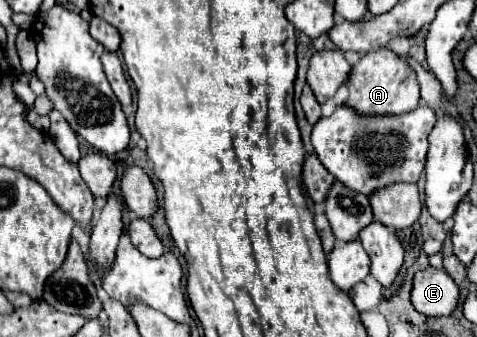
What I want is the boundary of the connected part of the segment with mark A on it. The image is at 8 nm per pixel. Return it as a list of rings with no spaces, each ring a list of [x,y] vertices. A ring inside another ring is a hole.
[[[379,48],[367,52],[357,66],[353,66],[347,78],[349,96],[343,102],[347,108],[355,110],[359,116],[391,116],[405,114],[417,108],[419,104],[419,86],[411,68],[401,60],[393,50]]]

